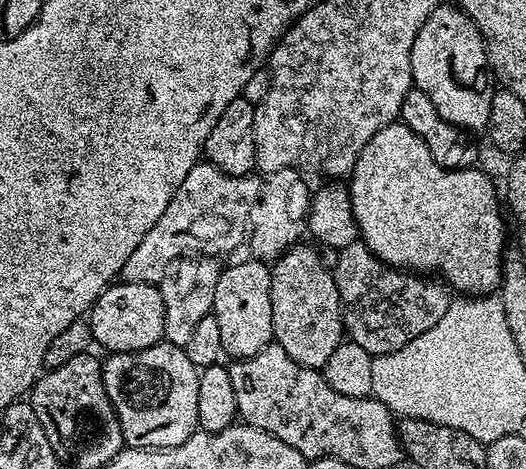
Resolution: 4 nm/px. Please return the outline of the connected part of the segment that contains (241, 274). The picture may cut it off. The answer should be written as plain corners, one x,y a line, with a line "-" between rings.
248,261
226,265
215,284
212,314
219,320
226,355
233,360
255,356
273,342
270,267
264,261

